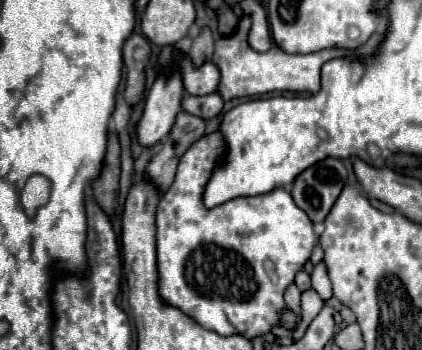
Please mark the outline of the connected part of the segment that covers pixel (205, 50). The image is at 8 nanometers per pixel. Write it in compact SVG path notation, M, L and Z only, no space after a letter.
M207 27L201 29L201 33L197 37L193 37L193 45L187 51L187 57L191 59L191 63L195 67L211 61L211 57L213 57L213 35Z

